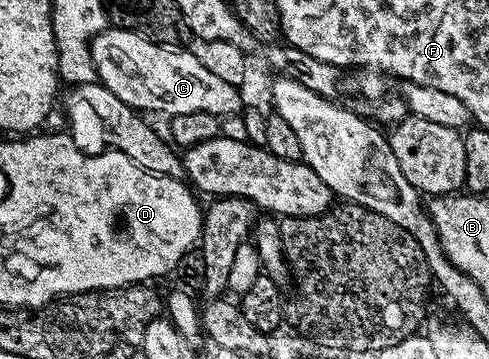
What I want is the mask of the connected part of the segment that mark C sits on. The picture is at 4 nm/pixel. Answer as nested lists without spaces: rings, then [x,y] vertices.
[[[115,27],[105,29],[97,37],[92,38],[90,44],[92,66],[96,69],[99,84],[104,85],[114,95],[118,95],[122,103],[137,111],[149,109],[152,113],[168,113],[169,118],[202,111],[223,119],[239,114],[240,108],[244,105],[243,99],[240,98],[241,90],[223,79],[218,79],[218,75],[213,75],[206,67],[202,67],[199,56],[195,52],[187,53],[187,48],[159,45],[134,31]]]

